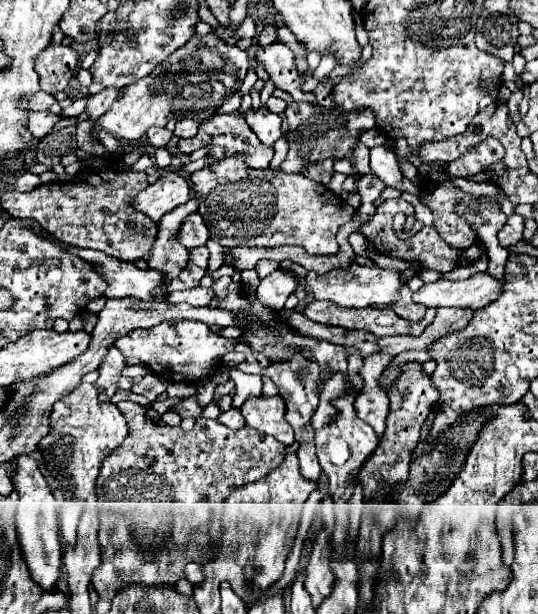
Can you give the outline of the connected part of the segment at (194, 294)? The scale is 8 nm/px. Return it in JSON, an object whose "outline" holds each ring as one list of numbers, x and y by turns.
{"outline":[[193,287,193,289,185,289,185,291,175,291,169,295,169,303,189,303,195,307,207,305,211,303,211,299,215,299,215,291,211,287]]}

